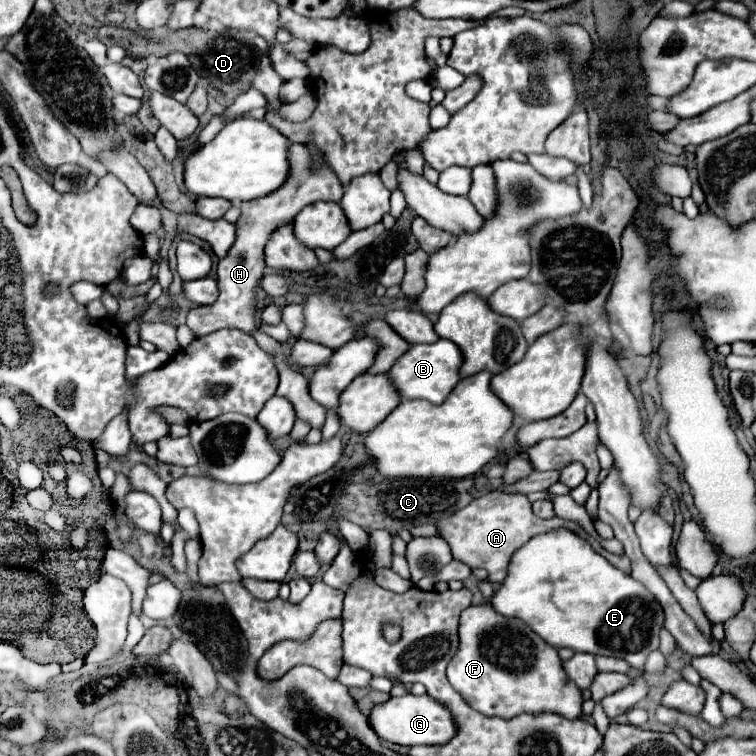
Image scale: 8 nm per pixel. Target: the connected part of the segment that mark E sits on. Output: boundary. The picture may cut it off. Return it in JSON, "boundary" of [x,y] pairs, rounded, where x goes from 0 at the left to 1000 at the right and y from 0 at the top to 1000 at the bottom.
{"boundary":[[[730,701],[696,717],[680,733],[672,762],[651,791],[651,802],[667,815],[683,815],[693,820],[706,836],[714,839],[717,847],[733,857],[749,854],[759,862],[823,870],[847,889],[857,865],[870,857],[873,833],[878,831],[878,807],[873,796],[854,780],[854,775],[849,775],[849,770],[839,767],[833,759],[825,759],[820,751],[810,749],[802,738],[786,730],[775,714],[754,706],[754,701]]]}

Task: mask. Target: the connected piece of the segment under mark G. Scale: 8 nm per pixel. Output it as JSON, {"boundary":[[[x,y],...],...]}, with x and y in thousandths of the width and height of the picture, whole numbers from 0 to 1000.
{"boundary":[[[537,918],[532,923],[516,923],[511,931],[503,931],[492,939],[489,960],[503,976],[529,987],[587,987],[603,971],[598,942],[587,931],[579,931],[579,926],[566,923],[566,918]]]}

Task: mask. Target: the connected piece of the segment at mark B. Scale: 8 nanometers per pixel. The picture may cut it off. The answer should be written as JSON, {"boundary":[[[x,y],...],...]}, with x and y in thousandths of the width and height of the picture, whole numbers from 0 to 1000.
{"boundary":[[[579,450],[574,455],[548,455],[513,492],[524,516],[540,529],[566,529],[571,534],[585,534],[601,511],[608,505],[606,487],[611,484],[611,466],[595,450]]]}

